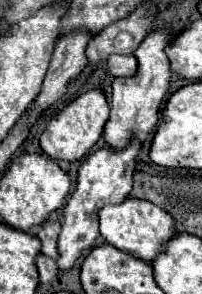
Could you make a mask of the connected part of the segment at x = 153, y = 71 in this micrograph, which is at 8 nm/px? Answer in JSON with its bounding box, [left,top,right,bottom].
[104,32,170,150]

